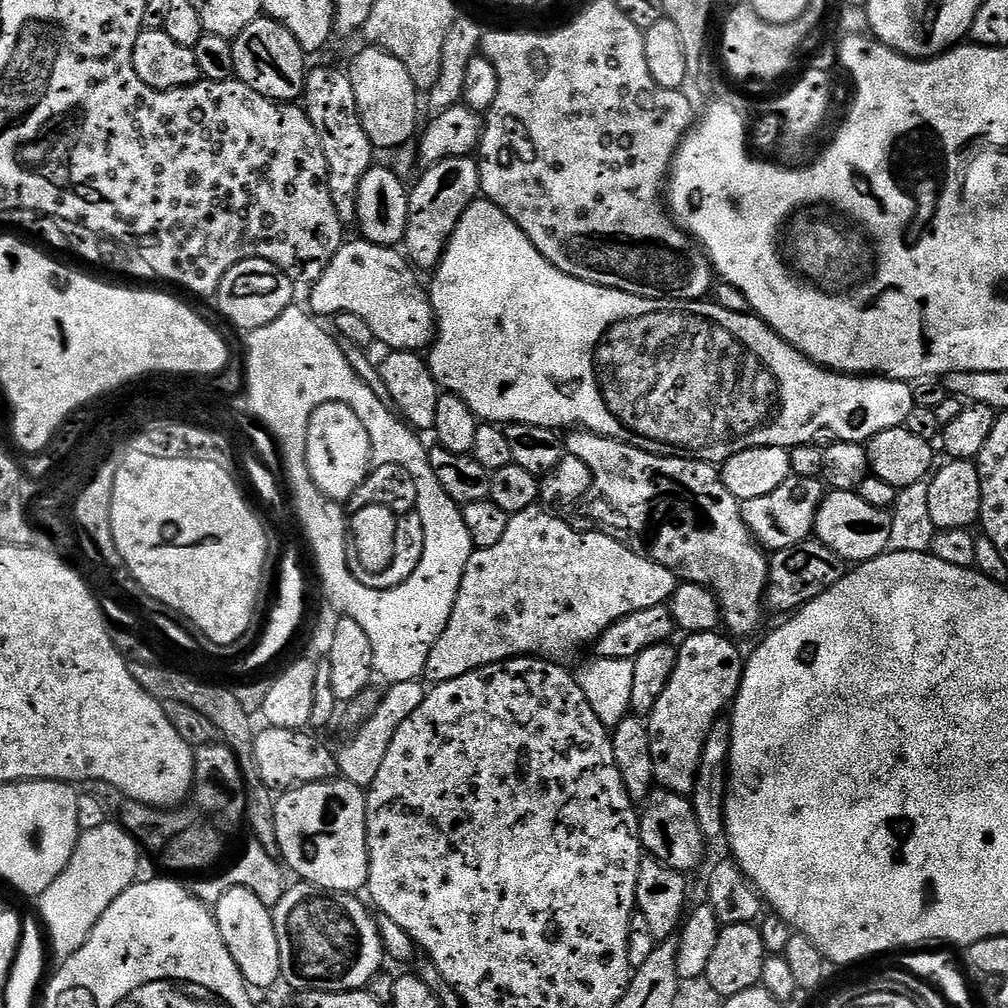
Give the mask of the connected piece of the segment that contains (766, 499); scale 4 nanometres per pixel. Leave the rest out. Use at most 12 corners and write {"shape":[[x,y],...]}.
{"shape":[[788,476],[743,501],[756,543],[775,554],[813,535],[820,476]]}

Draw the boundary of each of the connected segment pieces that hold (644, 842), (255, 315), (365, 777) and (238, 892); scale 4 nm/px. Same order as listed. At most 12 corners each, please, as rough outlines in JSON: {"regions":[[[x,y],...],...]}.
{"regions":[[[653,791],[639,813],[640,847],[689,874],[706,841],[692,801]],[[266,259],[236,263],[216,302],[253,332],[291,307],[294,282]],[[420,680],[393,684],[344,749],[339,775],[365,790],[398,726],[422,706]],[[248,887],[214,915],[249,989],[282,980],[273,909]]]}

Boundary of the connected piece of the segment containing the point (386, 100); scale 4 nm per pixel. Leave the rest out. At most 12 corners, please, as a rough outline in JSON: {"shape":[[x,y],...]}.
{"shape":[[364,46],[347,73],[373,149],[405,147],[416,83],[398,58]]}

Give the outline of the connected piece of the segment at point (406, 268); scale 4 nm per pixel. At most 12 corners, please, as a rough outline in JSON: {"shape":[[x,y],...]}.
{"shape":[[341,244],[317,317],[358,314],[388,350],[424,350],[436,315],[403,251]]}

